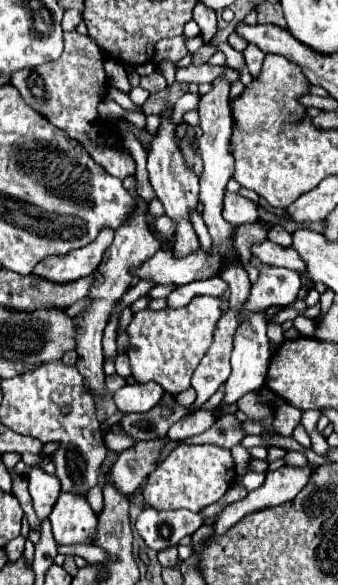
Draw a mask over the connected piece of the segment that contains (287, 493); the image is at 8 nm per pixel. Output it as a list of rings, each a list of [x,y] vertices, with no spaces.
[[[307,464],[301,468],[283,466],[275,472],[267,472],[267,480],[261,488],[249,492],[243,500],[227,506],[217,516],[217,522],[213,524],[215,534],[225,534],[233,524],[237,524],[241,518],[245,518],[251,512],[257,512],[269,506],[279,506],[283,502],[293,500],[299,494],[299,490],[307,484],[313,470],[315,466]]]

